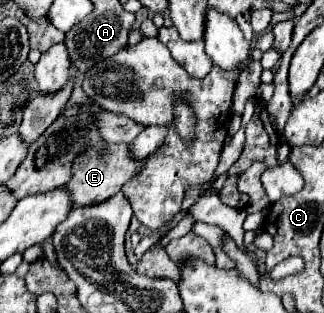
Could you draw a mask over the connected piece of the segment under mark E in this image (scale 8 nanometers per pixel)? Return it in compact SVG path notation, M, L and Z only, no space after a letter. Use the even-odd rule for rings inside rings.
M109 145L107 153L103 157L97 157L93 151L85 151L73 165L73 177L67 183L67 189L73 195L75 205L95 205L101 203L105 199L109 199L111 195L119 193L121 187L135 179L135 175L139 175L143 163L147 163L147 159L131 159L131 149L129 145Z

